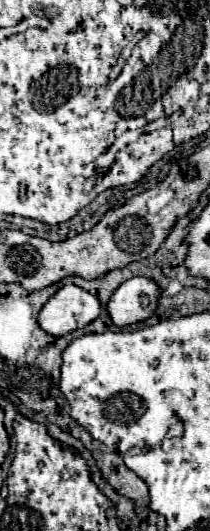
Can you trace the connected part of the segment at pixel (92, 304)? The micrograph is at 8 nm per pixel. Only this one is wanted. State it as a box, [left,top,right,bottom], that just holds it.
[38,285,100,337]

